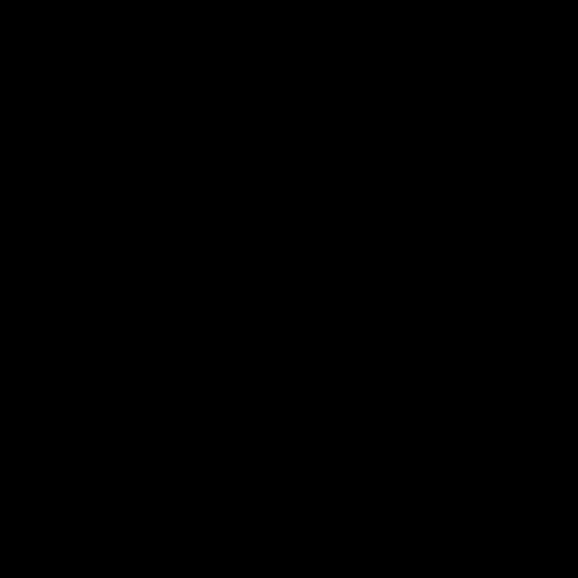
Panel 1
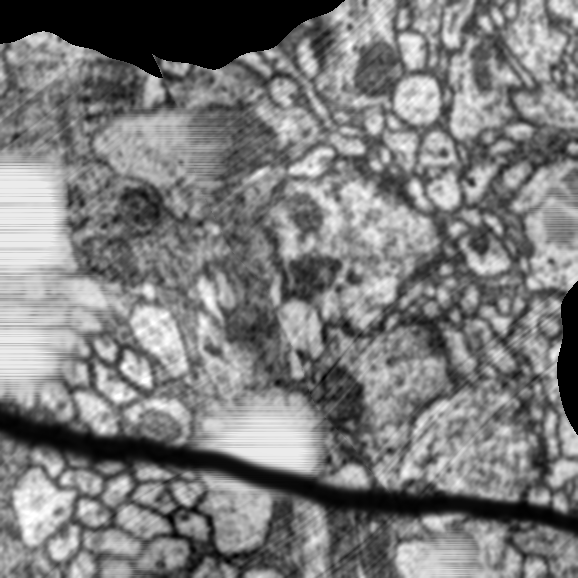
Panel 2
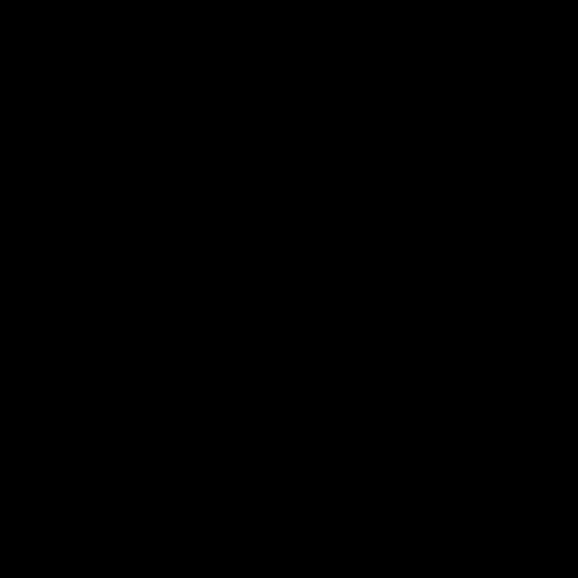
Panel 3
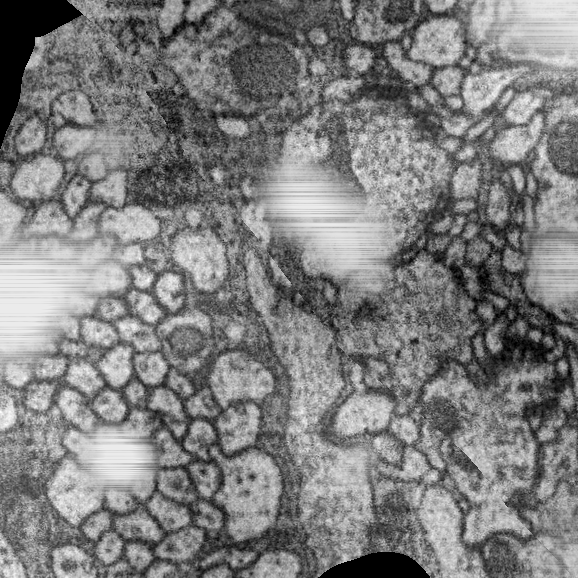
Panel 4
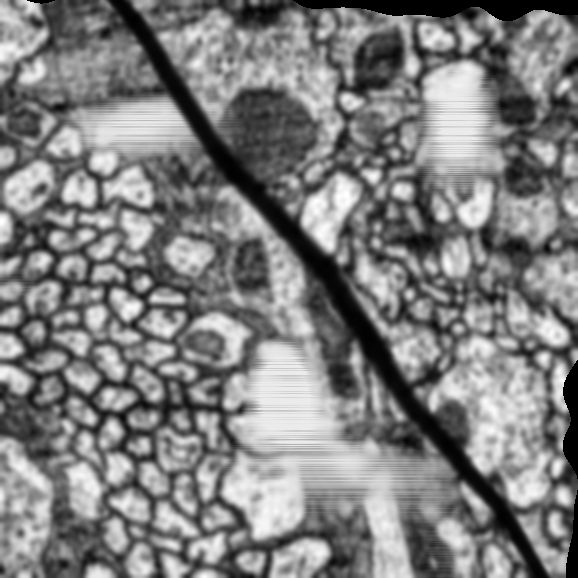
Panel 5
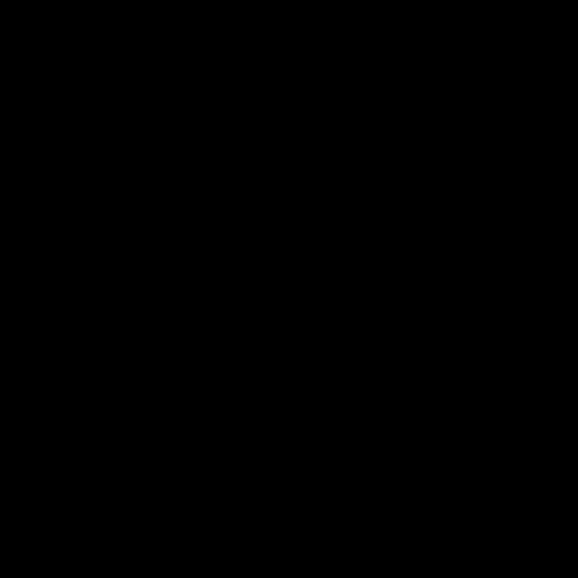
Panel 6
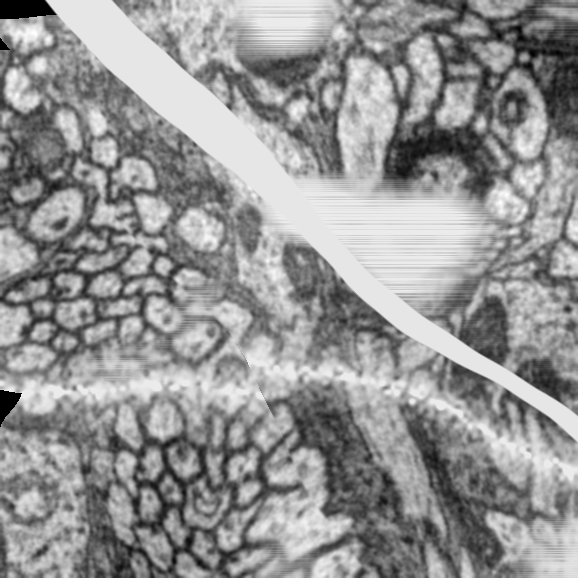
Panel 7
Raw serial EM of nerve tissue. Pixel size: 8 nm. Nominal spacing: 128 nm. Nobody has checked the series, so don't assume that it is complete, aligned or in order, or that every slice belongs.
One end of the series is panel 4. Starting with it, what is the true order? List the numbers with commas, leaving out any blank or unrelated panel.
4, 2, 5, 7

